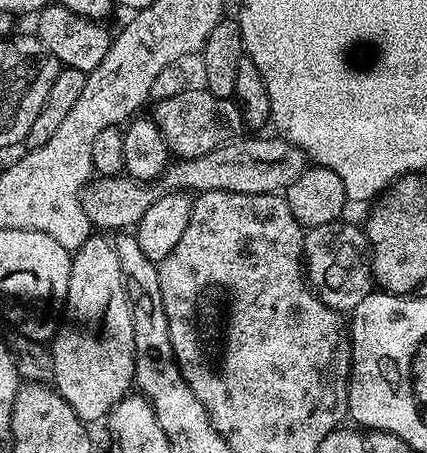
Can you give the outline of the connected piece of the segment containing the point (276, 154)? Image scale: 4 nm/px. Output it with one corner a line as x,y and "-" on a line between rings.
240,137
229,141
201,157
193,157
192,159
176,158
174,161
168,162
166,169
156,179
150,179
148,183
142,183
140,179
133,179
126,173
92,178
81,192
85,217
89,217
92,228
98,229
100,232
123,233
128,229
134,228
141,221
141,217
145,217
145,209
149,209
149,205
153,205
161,197
165,197
169,193
177,193
178,191
188,193
228,191
229,193
265,193
266,195
274,195
286,192
287,186
295,181
297,177
301,177
301,173
307,170
309,166
307,154
287,139
282,137
274,137
275,139
247,138

